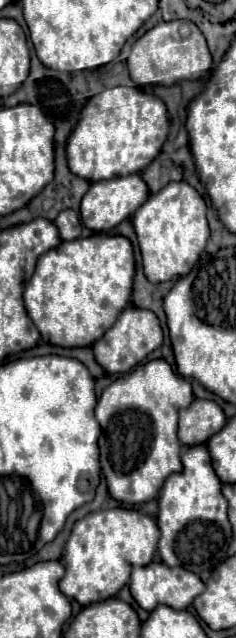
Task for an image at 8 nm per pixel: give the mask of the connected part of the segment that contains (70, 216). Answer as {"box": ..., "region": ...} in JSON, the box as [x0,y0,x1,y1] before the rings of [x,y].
{"box":[54,210,82,240],"region":[[[62,210],[58,214],[58,218],[54,220],[54,224],[58,226],[60,230],[60,236],[62,240],[74,240],[82,234],[82,222],[80,222],[80,216],[74,212],[74,210]]]}

